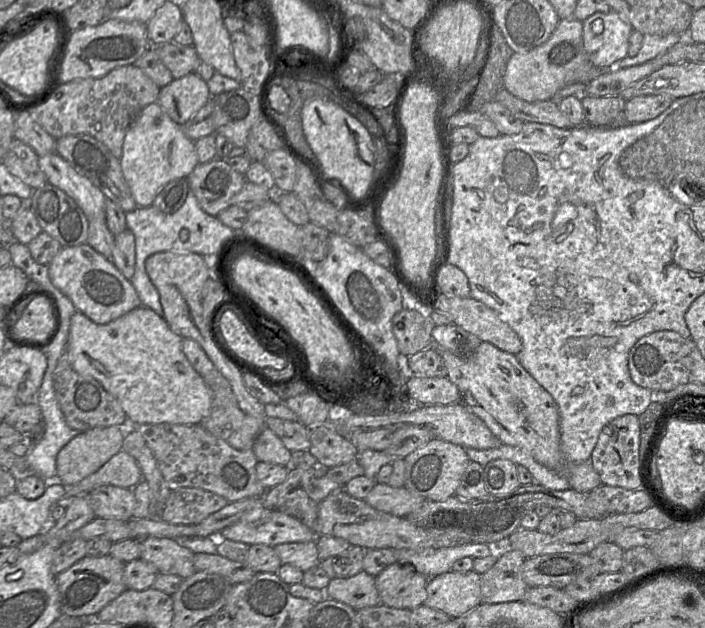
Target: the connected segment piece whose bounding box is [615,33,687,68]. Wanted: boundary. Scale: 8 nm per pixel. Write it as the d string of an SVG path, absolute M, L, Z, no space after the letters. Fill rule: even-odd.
M670 33L668 35L644 35L641 49L634 57L626 56L621 59L617 68L633 67L644 64L658 55L665 53L672 46L682 41L687 33Z

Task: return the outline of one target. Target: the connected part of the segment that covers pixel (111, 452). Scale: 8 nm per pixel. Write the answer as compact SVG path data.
M109 426L78 433L57 454L57 481L65 487L71 487L98 471L122 450L125 430L126 428L121 426Z

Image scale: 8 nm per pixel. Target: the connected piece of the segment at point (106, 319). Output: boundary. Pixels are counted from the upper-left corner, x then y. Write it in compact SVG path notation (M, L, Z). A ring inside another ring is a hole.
M88 244L62 247L48 264L48 275L52 284L72 301L76 311L97 324L107 324L142 304L132 283L111 260Z

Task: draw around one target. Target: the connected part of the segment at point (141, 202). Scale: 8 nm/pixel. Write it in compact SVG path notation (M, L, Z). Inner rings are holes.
M151 103L144 107L130 124L124 137L122 155L120 157L122 173L128 184L132 197L138 207L152 206L157 194L171 181L188 178L199 164L195 141L188 138L181 125L174 122L162 109L159 103Z

